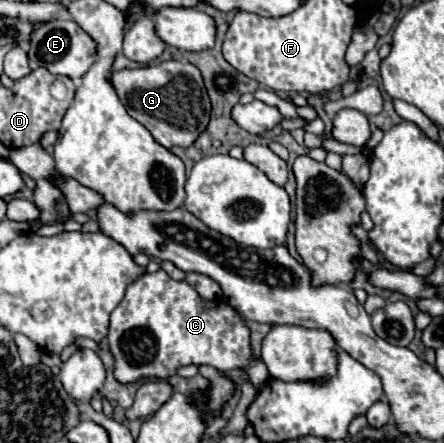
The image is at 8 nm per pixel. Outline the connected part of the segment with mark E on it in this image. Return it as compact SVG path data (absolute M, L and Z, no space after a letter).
M51 20L35 28L35 36L31 38L31 48L29 48L29 60L31 68L43 66L53 74L63 74L77 80L83 78L85 72L95 64L97 42L87 32L83 32L73 20Z

